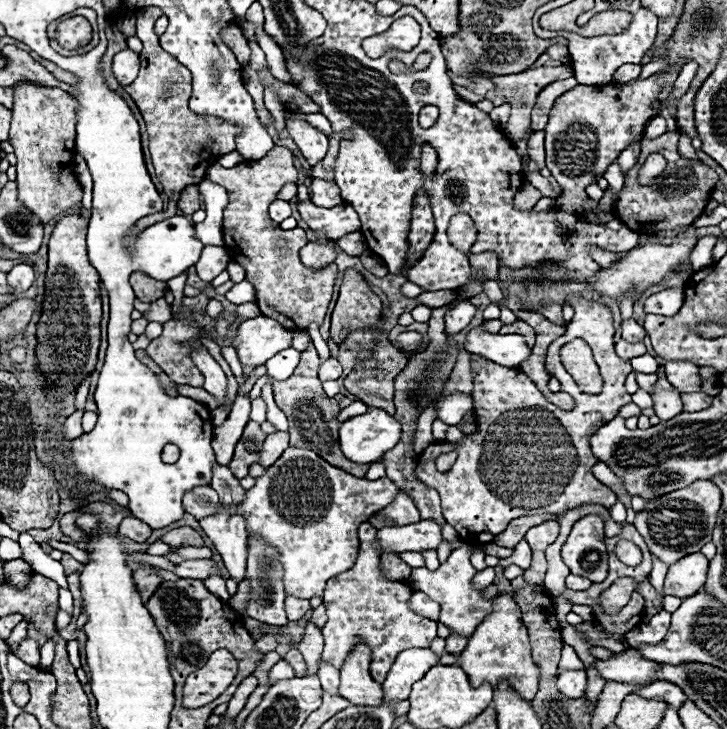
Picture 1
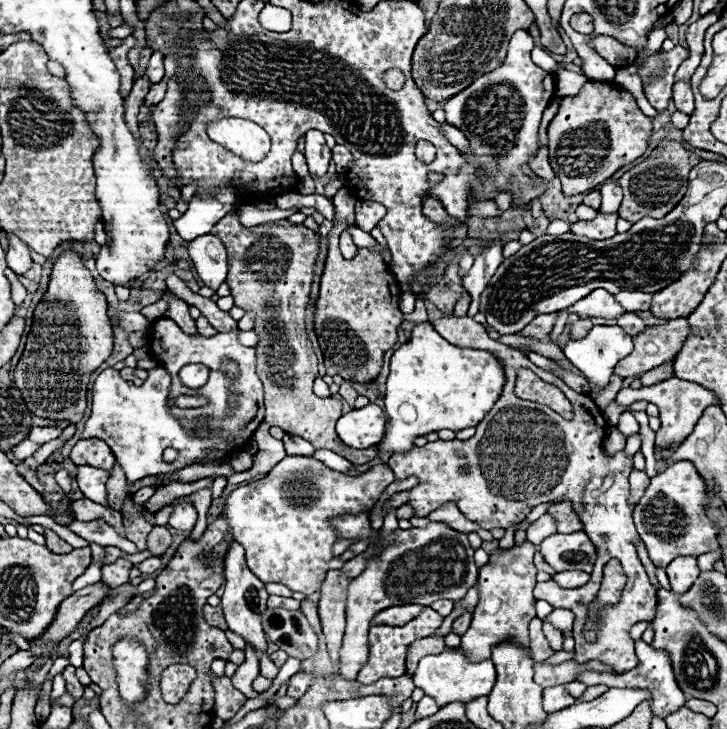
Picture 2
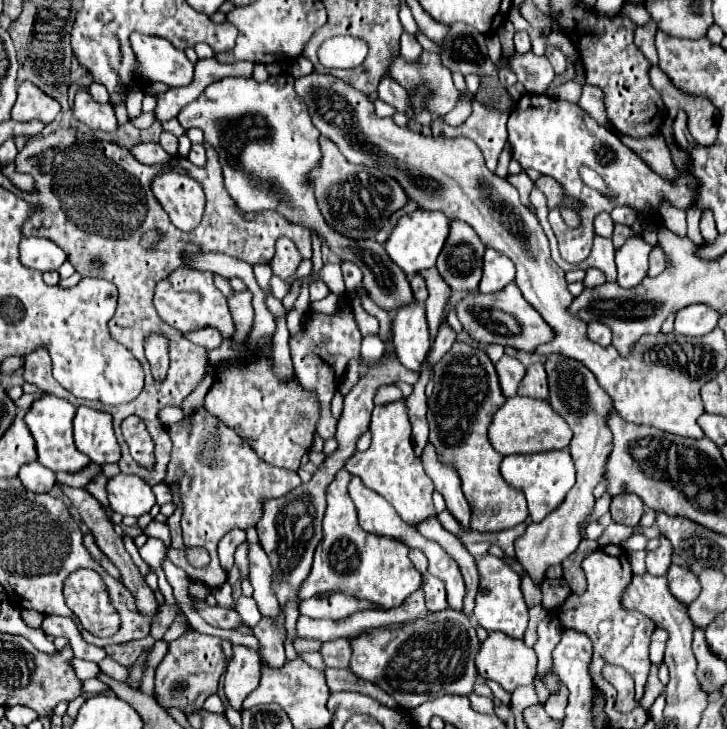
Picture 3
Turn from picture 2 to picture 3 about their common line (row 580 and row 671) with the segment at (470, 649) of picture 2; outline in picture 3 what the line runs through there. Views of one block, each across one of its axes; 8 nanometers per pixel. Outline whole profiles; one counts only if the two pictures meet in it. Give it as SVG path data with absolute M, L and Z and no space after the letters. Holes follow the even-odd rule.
M490 634L480 644L476 668L482 678L498 682L512 694L514 688L532 684L536 676L536 654L522 640L506 634Z

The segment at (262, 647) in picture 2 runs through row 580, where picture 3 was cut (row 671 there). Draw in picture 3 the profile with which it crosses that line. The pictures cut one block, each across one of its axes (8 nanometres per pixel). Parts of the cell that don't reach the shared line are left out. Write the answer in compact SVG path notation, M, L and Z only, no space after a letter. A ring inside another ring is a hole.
M232 646L232 658L224 672L224 692L230 704L240 710L244 698L258 688L260 654L246 646Z

